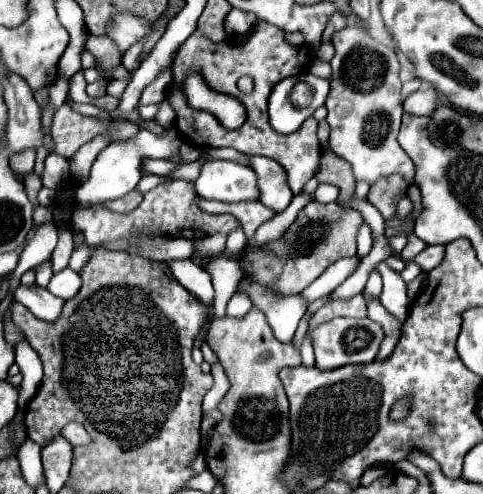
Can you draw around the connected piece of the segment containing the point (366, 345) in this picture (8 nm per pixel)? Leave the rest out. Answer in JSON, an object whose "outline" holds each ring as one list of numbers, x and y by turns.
{"outline":[[334,318,316,326,310,332,312,348,316,354,316,366,320,370,334,370,346,364,366,364,372,362,378,354,380,342,384,338,382,328,370,318]]}

